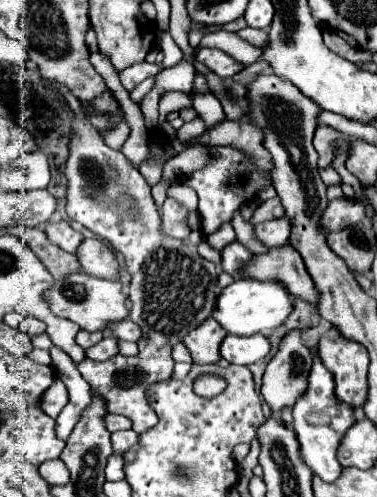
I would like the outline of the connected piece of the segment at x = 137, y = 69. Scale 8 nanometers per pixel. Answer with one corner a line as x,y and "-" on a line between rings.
139,62
139,64
133,64
129,68
123,68
119,72
119,78
121,78
121,84
127,88
127,90
133,90
139,82
143,82
145,78
149,76
155,76
159,72
159,66
155,64
149,64
149,62

